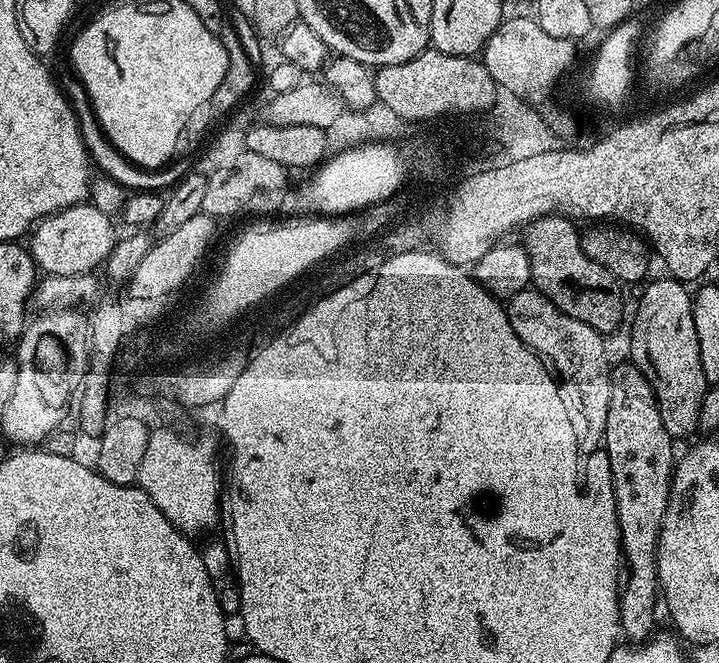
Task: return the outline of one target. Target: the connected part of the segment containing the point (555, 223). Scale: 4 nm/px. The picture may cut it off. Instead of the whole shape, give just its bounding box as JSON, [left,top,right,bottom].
[522,216,626,334]

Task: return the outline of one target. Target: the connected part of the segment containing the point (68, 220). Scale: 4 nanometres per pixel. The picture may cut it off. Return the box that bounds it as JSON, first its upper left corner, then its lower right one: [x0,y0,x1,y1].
[26,202,118,276]

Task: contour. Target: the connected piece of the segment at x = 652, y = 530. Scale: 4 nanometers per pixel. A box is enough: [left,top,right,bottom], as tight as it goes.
[602,362,674,642]

